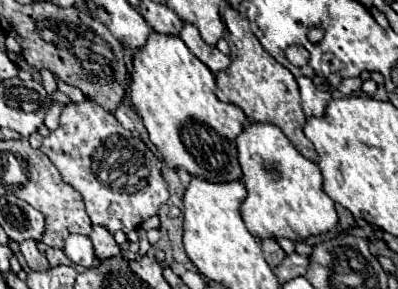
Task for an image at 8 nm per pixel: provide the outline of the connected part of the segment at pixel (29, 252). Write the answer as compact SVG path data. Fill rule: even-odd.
M28 239L28 241L20 243L20 249L22 249L22 255L24 255L24 259L26 259L26 263L32 271L48 271L50 269L46 255L38 251L34 239Z

